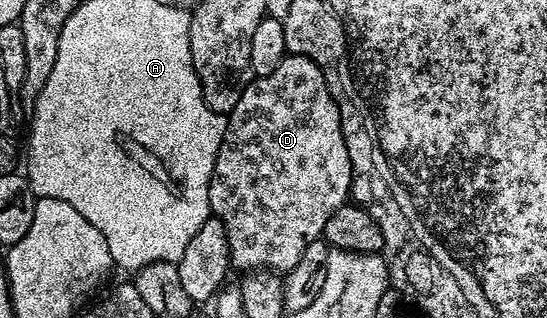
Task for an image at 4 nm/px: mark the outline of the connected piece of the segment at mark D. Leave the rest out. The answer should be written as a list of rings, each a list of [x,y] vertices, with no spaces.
[[[288,54],[273,69],[273,73],[252,78],[247,84],[247,88],[241,93],[237,105],[229,112],[227,128],[221,141],[221,149],[217,153],[215,162],[215,175],[209,185],[209,205],[211,214],[220,220],[224,225],[224,233],[228,239],[228,249],[230,251],[230,266],[239,273],[248,271],[262,271],[264,269],[276,273],[285,273],[301,261],[301,253],[309,249],[309,245],[314,239],[320,238],[325,229],[325,221],[333,217],[333,213],[338,207],[348,202],[351,194],[351,162],[349,161],[349,149],[345,145],[345,137],[341,129],[341,117],[339,107],[335,103],[335,98],[331,95],[331,90],[327,87],[327,82],[323,76],[323,71],[307,55]]]

